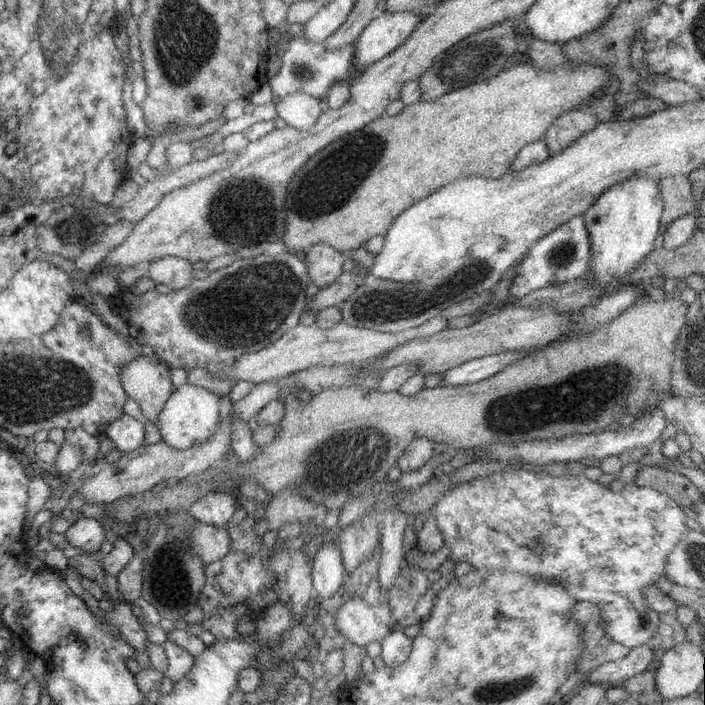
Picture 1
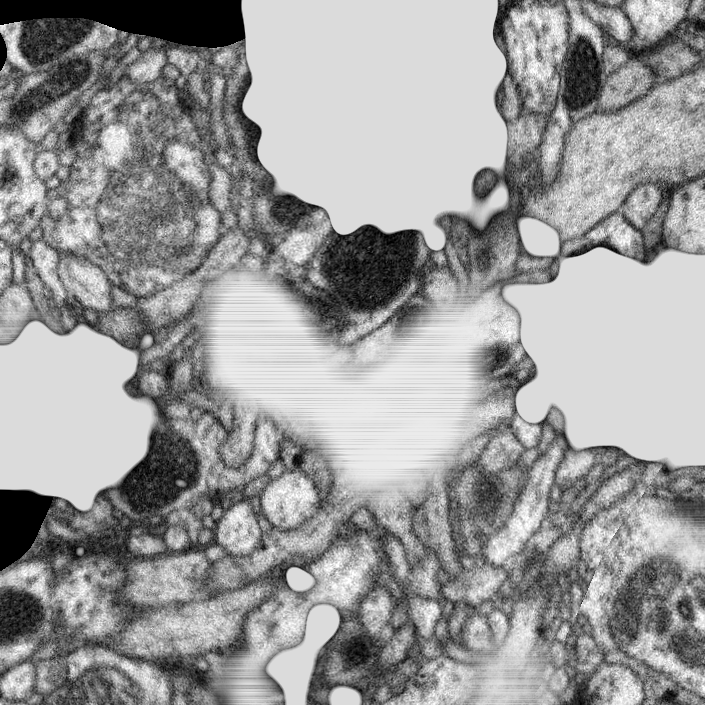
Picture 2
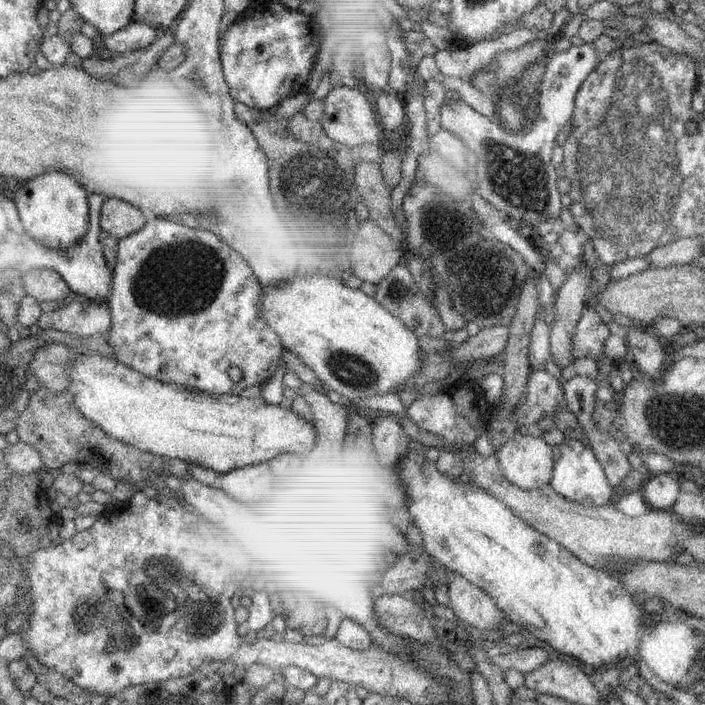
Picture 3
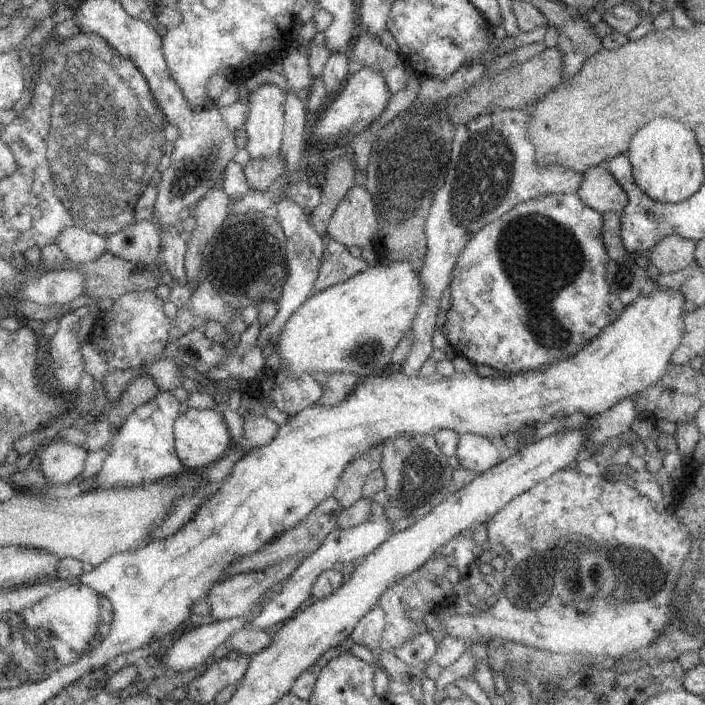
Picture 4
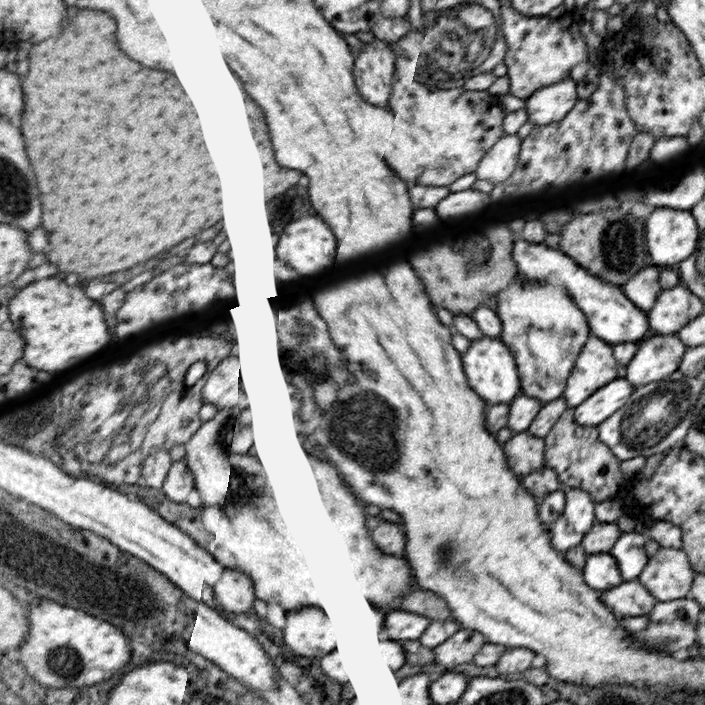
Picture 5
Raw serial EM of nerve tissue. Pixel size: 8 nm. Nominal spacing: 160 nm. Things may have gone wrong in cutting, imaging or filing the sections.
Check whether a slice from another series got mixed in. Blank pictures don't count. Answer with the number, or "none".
5

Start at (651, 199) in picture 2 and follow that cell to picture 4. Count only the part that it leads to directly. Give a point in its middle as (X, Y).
(600, 190)

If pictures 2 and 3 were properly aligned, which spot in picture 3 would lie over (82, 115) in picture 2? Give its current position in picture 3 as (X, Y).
(696, 62)

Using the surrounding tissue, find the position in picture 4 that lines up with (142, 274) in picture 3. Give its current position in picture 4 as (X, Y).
(582, 242)

